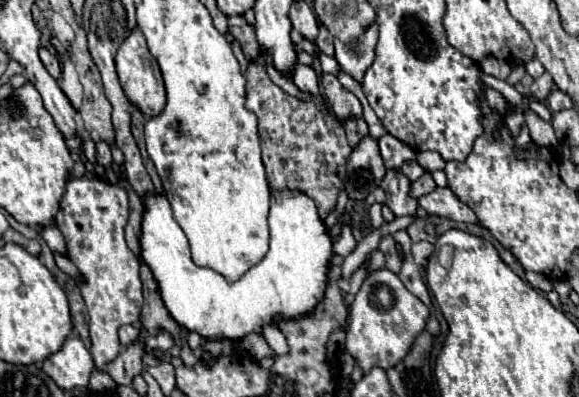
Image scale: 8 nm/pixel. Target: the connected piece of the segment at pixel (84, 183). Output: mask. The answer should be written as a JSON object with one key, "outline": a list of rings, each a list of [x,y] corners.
{"outline":[[[75,178],[67,182],[59,212],[55,214],[55,226],[61,230],[67,246],[67,258],[75,264],[79,278],[75,278],[81,288],[87,312],[89,312],[89,332],[91,332],[91,354],[95,366],[105,370],[105,366],[117,358],[121,346],[117,330],[125,324],[135,324],[143,306],[139,260],[125,244],[125,224],[129,218],[127,192],[109,184],[101,178]]]}

